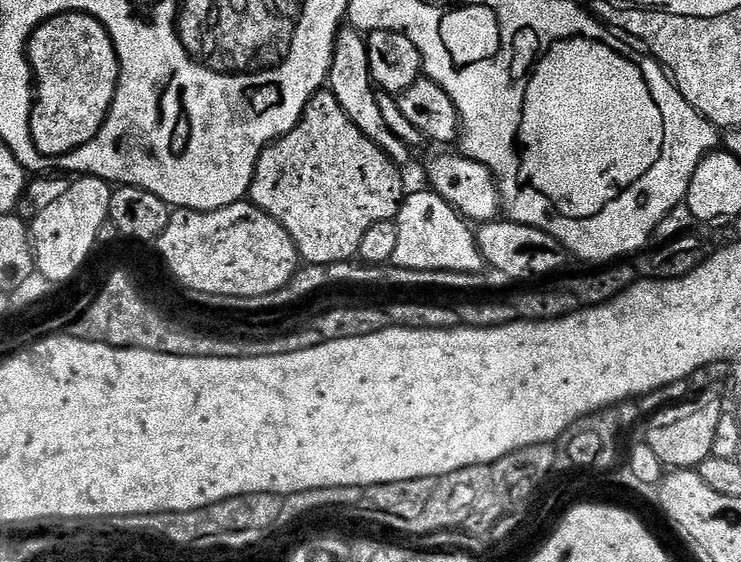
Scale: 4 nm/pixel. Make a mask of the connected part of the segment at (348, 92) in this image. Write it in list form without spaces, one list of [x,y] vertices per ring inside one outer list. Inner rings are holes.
[[[351,26],[341,27],[336,33],[334,58],[330,66],[327,87],[334,94],[334,98],[338,98],[338,106],[346,110],[350,122],[354,122],[354,126],[358,126],[358,130],[362,130],[366,138],[374,141],[397,166],[404,166],[408,160],[410,148],[409,145],[400,141],[394,134],[394,130],[390,130],[390,126],[386,126],[386,118],[382,118],[382,109],[378,107],[376,97],[378,89],[373,84],[370,74],[370,54],[365,33],[357,32]]]

